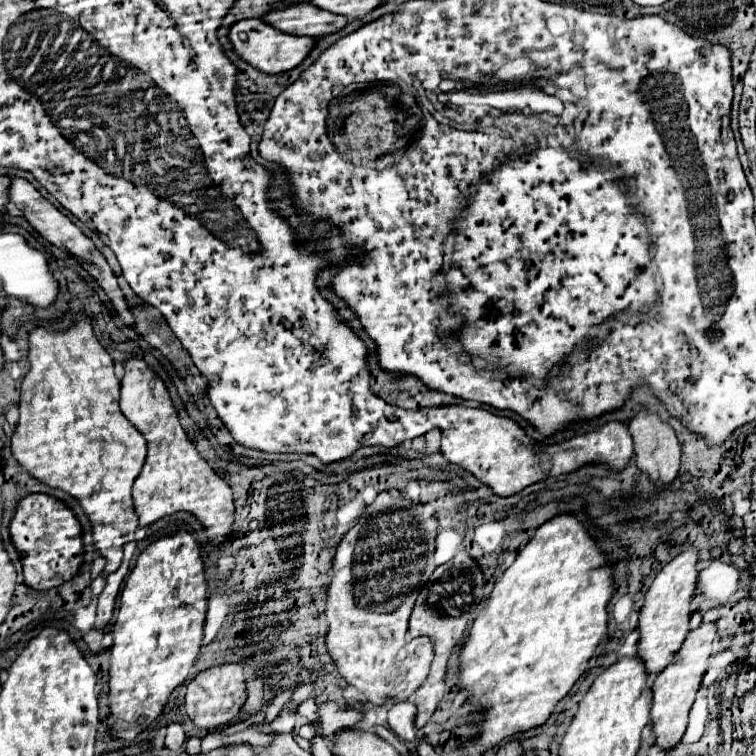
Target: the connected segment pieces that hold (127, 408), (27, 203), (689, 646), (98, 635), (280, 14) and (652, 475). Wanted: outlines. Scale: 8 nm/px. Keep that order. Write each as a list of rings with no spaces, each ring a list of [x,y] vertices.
[[[129,359],[125,363],[125,377],[121,381],[121,411],[147,439],[147,461],[135,479],[133,499],[139,515],[139,527],[147,527],[165,515],[187,511],[195,515],[207,531],[211,545],[221,545],[233,535],[233,493],[225,479],[221,479],[207,461],[201,459],[195,445],[181,429],[179,417],[169,399],[163,381],[145,365],[143,359]]]
[[[13,179],[11,191],[9,191],[9,199],[25,213],[25,219],[33,225],[33,229],[35,229],[41,237],[45,237],[51,245],[59,247],[61,251],[65,251],[65,253],[69,253],[69,255],[73,255],[73,257],[77,257],[77,259],[81,261],[81,267],[103,287],[103,291],[107,293],[109,301],[113,303],[115,311],[119,313],[121,321],[123,321],[127,327],[135,327],[135,317],[133,317],[133,313],[131,313],[131,309],[129,309],[129,305],[127,305],[127,301],[125,301],[125,295],[121,293],[121,289],[119,289],[119,285],[117,285],[117,277],[115,277],[113,269],[109,267],[107,259],[97,251],[97,247],[93,245],[93,241],[91,241],[89,237],[85,237],[85,235],[81,233],[81,229],[79,229],[75,223],[71,223],[71,219],[69,219],[67,215],[63,215],[53,203],[49,203],[29,181],[25,181],[25,179]]]
[[[701,623],[695,631],[687,635],[683,641],[679,653],[673,657],[673,663],[661,671],[653,681],[653,707],[651,707],[651,725],[655,731],[655,745],[661,749],[675,747],[687,727],[687,717],[691,711],[691,705],[695,701],[695,695],[701,687],[701,679],[705,673],[705,661],[713,655],[713,641],[715,641],[717,629],[715,623]]]
[[[91,629],[91,631],[83,633],[83,641],[89,645],[89,649],[91,649],[93,653],[97,653],[97,651],[99,651],[99,643],[101,643],[101,639],[103,639],[103,635],[105,635],[105,631],[103,631],[103,629]]]
[[[311,3],[277,9],[277,11],[267,13],[263,19],[271,23],[273,27],[281,29],[283,33],[309,35],[309,37],[323,37],[329,33],[337,33],[349,23],[347,17],[323,11]]]
[[[641,411],[631,423],[629,423],[629,433],[633,437],[633,447],[635,447],[635,465],[639,471],[643,471],[653,483],[659,485],[669,485],[677,479],[679,475],[679,465],[681,465],[681,445],[675,437],[675,431],[659,419],[659,415],[653,415],[649,411]]]

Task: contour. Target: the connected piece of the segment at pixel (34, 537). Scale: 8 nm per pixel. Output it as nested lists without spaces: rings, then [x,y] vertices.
[[[43,493],[25,495],[9,523],[9,535],[15,549],[21,553],[25,585],[31,589],[45,591],[65,583],[77,575],[83,563],[81,525],[75,515],[55,497]]]

